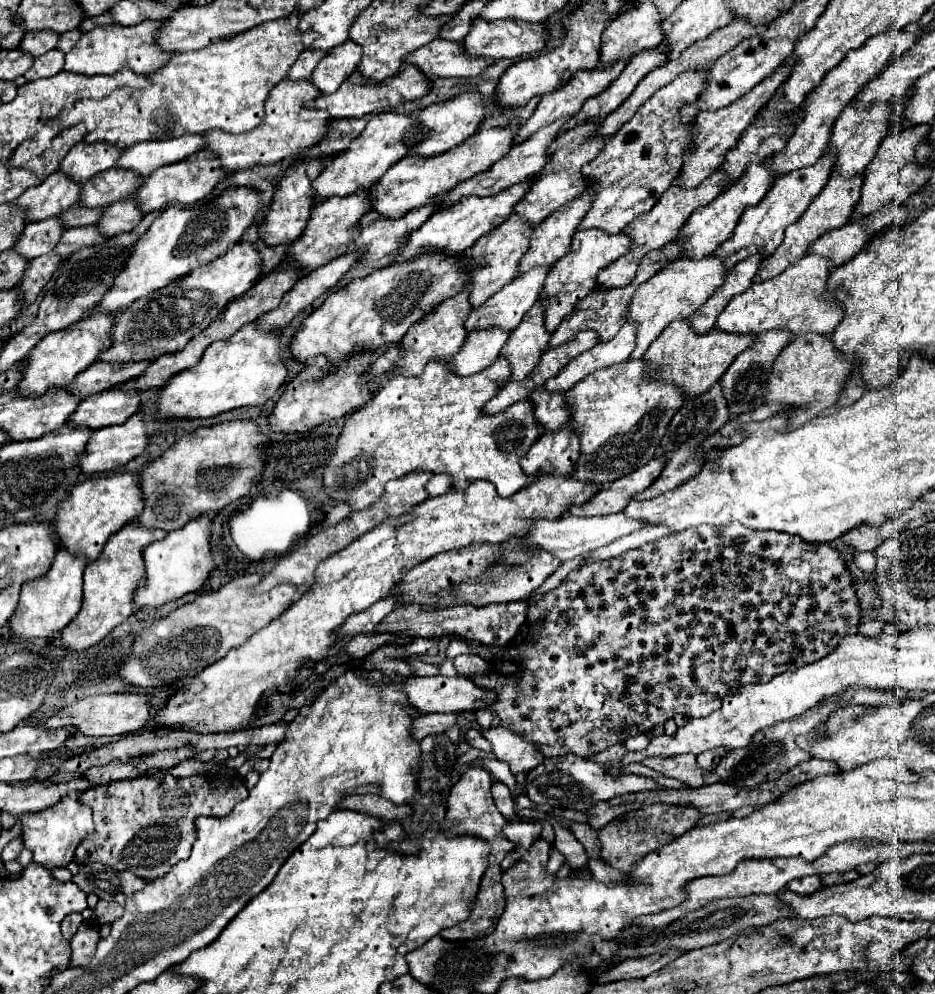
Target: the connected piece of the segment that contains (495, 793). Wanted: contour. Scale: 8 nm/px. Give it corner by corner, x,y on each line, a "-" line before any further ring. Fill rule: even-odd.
494,783
492,785
492,797
494,797
494,803
498,807
498,811
510,819
512,822
532,822
534,819
520,818
516,813
514,813
514,801
512,801
512,793
510,789
504,785
504,783

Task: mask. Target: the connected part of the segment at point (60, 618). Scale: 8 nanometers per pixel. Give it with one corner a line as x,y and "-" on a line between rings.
60,549
52,561
52,567
44,577
30,579
22,585
20,603
8,621
8,627
14,637
32,639
32,637
52,637
62,631
68,621
76,617
82,603
82,571
88,565
84,557
76,557
66,549

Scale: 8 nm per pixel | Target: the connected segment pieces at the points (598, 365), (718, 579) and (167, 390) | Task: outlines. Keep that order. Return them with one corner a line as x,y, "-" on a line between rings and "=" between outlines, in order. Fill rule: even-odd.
626,323
612,341
598,343
594,349
582,353
580,357
574,357
574,361
570,361
556,377
544,383
544,389
548,393
566,393
586,375
626,361
634,351
634,345
636,345
636,325
=
738,521
720,527
700,525
694,529
684,529
682,533
674,533
670,537
646,543
618,557
582,565
570,571
556,589
544,595
534,595
530,599
528,617
518,629
516,637
504,647
492,647
494,657
490,659
490,669
472,677
478,687
496,693
496,701
484,709
474,711
474,715
484,729
504,727
526,737
526,741
532,743
544,757
564,757
566,753
590,757
608,749
612,743
624,743
628,737
652,731
654,725
664,725
676,713
686,717
708,717
712,711
718,709
718,695
724,697
730,691
736,691
748,683
766,683
778,673
820,661
822,657
832,653
832,649
836,649
846,635
858,633
860,617
862,611
852,575
846,569
842,553
832,545
814,545
788,533
750,529
-
788,561
806,561
810,565
810,571
794,567
788,575
=
248,323
230,339
210,345
198,365
170,379
156,399
154,419
210,419
232,409
264,405
284,379
286,367
280,359
280,333
260,333
256,323

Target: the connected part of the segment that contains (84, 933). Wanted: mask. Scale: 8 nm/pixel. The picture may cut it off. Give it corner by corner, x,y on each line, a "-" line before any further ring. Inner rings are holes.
84,921
84,923
78,927
78,933
76,933
76,935
72,937
72,941
70,941
70,947
72,947
70,967
88,965
90,959
94,957
98,939
100,939
100,935
98,935
98,925
94,925
92,921

